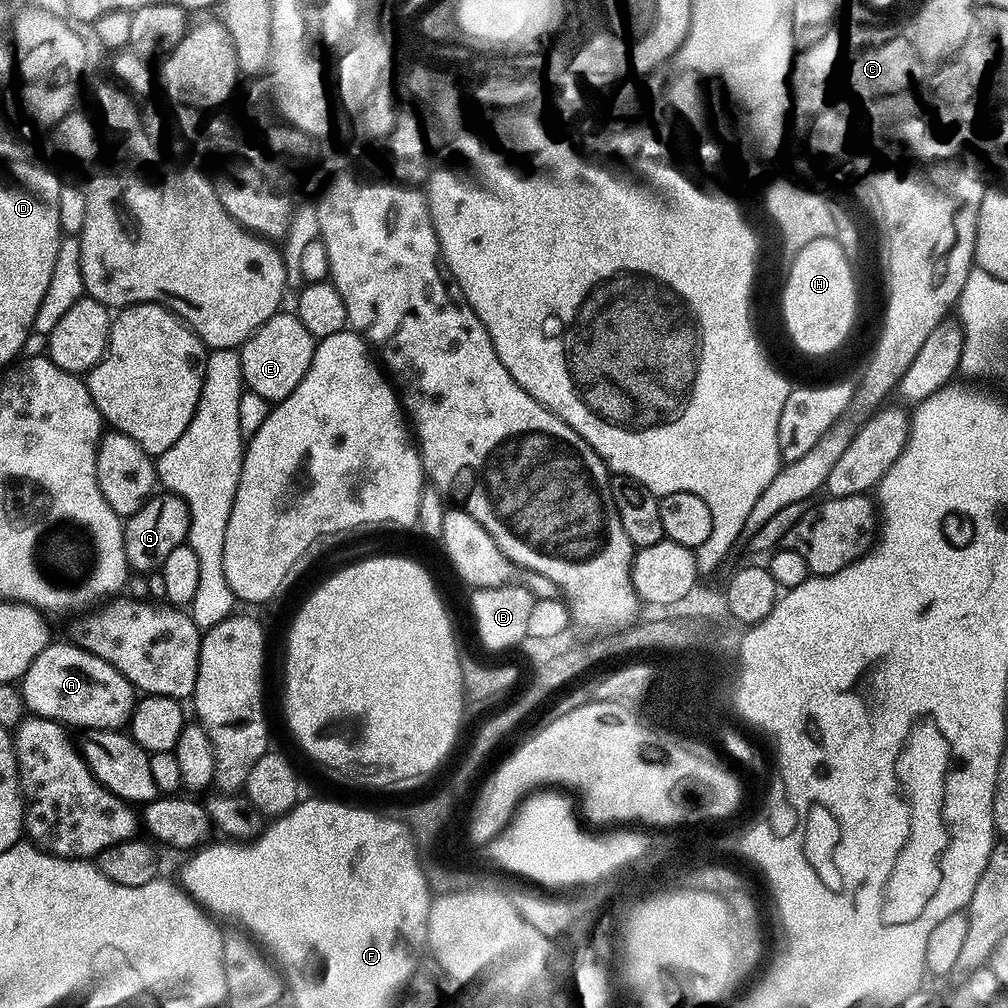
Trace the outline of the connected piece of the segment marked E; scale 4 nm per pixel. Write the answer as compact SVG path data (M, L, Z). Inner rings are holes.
M291 311L275 312L238 349L245 389L269 402L285 400L296 389L298 382L306 378L316 345L317 341Z

